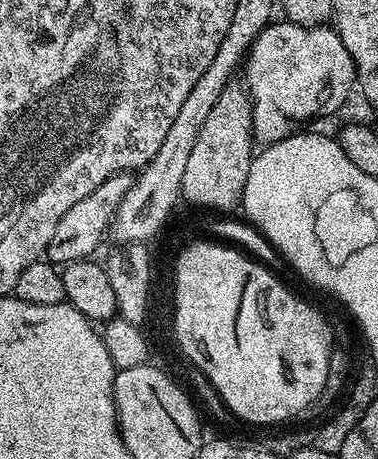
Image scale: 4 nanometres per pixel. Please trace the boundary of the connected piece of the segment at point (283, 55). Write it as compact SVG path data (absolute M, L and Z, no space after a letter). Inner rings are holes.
M271 22L260 35L254 39L248 57L244 62L244 76L248 81L250 101L252 102L253 139L259 145L275 144L291 135L296 126L302 126L305 120L314 120L317 116L330 116L338 112L346 104L346 99L356 88L356 73L352 54L344 50L344 42L340 42L337 32L330 26L306 28L302 24L289 22Z

